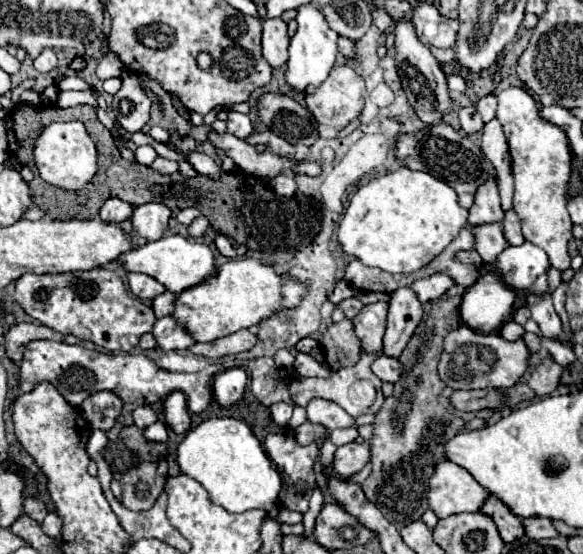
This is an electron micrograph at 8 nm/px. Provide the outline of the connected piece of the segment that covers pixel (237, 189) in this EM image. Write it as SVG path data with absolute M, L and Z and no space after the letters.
M107 130L95 132L91 134L91 138L99 148L99 172L95 174L95 178L89 182L87 188L79 192L59 190L55 186L45 184L37 172L35 172L35 180L29 184L35 206L39 206L53 220L99 218L99 208L111 196L117 196L133 206L141 206L147 202L161 202L171 210L175 202L179 210L189 206L199 208L201 214L209 220L211 228L231 238L235 244L245 244L249 250L267 252L267 254L277 250L297 252L309 246L321 228L321 206L313 198L305 198L305 196L283 198L275 194L275 190L271 190L269 182L265 182L263 178L255 178L243 172L225 172L219 180L207 176L185 178L179 172L165 176L155 172L149 166L141 166L141 170L109 170L111 164L125 166L127 162L121 158L121 152Z

